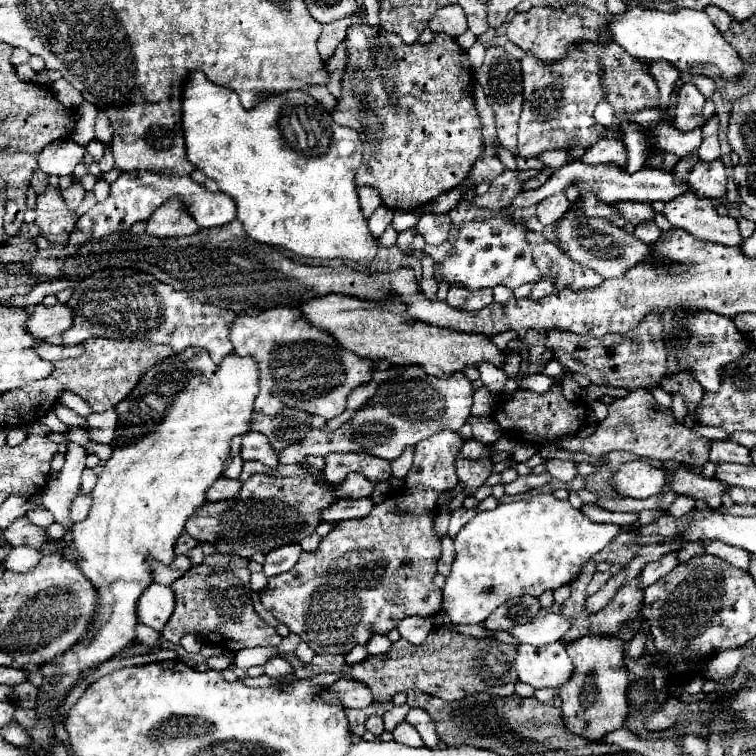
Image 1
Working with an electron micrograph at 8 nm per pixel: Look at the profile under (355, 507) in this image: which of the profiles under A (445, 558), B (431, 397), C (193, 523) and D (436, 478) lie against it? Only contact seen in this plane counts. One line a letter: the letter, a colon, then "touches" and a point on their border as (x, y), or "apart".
A: apart
B: apart
C: touches (338, 499)
D: touches (355, 517)

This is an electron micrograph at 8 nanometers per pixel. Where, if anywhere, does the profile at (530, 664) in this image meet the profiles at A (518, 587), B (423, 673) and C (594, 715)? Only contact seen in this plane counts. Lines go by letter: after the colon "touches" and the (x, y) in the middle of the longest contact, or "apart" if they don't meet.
A: apart
B: touches (514, 664)
C: touches (571, 663)

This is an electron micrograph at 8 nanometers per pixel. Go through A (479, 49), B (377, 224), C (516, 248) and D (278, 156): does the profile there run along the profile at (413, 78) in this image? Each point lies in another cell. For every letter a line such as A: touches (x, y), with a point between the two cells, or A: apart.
A: touches (469, 61)
B: touches (388, 207)
C: apart
D: touches (360, 138)

